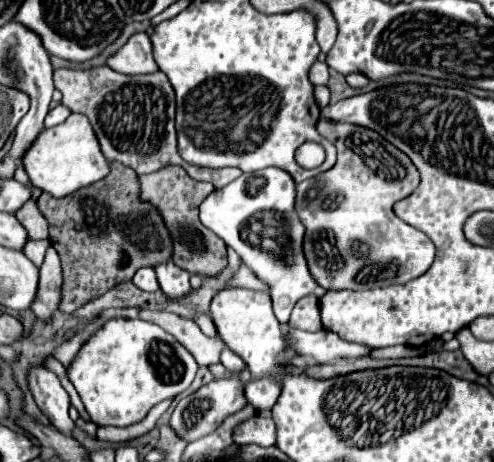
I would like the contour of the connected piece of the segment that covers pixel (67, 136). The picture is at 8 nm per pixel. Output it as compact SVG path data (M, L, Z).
M71 114L63 124L47 128L39 134L39 138L31 144L31 148L23 156L25 172L33 186L43 192L53 194L55 198L69 196L71 192L91 186L109 172L109 160L103 156L97 136L83 114Z

